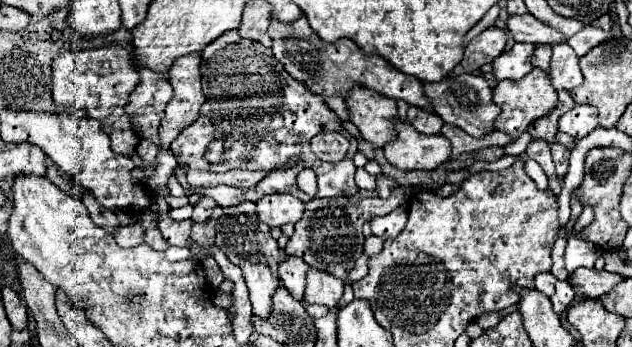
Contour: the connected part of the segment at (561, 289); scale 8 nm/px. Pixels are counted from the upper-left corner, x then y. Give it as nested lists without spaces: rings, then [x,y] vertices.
[[[568,280],[556,282],[556,292],[554,292],[554,296],[550,298],[552,304],[554,304],[554,312],[560,314],[560,312],[570,304],[572,298],[574,298],[574,290],[572,290],[570,282],[568,282]]]

